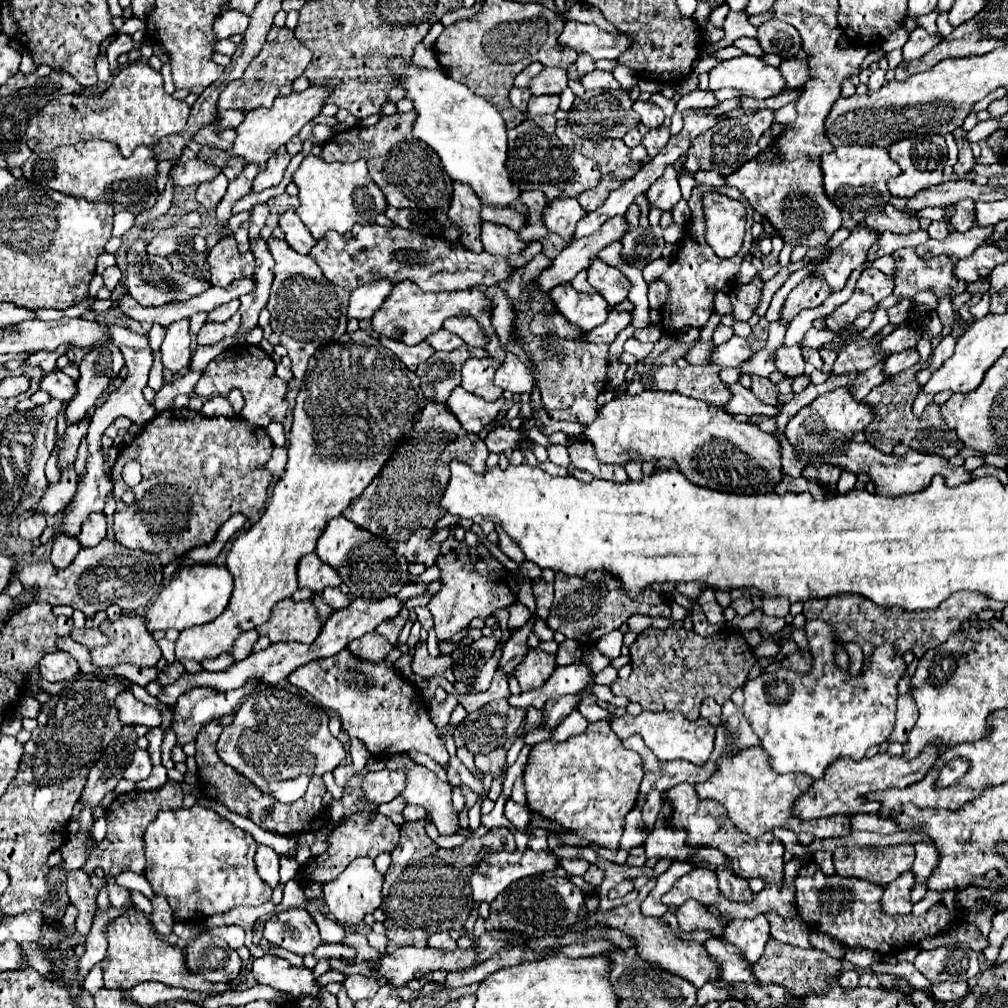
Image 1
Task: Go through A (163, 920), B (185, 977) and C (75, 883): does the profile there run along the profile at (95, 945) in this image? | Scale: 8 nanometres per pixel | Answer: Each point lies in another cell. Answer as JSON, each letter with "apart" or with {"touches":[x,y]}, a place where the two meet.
{"A":"apart","B":{"touches":[106,949]},"C":{"touches":[87,935]}}

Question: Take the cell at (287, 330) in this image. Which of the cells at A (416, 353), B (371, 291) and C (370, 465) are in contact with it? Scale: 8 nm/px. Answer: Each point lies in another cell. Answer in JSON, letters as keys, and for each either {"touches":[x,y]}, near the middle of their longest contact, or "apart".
{"A":"apart","B":{"touches":[348,304]},"C":{"touches":[319,348]}}

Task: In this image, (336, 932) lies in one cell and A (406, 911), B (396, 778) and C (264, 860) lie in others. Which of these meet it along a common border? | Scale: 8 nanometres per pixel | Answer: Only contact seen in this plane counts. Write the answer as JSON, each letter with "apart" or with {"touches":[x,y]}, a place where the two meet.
{"A":"apart","B":"apart","C":"apart"}

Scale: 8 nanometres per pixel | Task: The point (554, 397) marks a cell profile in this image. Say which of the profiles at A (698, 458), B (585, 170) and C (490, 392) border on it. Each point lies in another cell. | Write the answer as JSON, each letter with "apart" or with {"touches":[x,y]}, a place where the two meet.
{"A":{"touches":[594,420]},"B":"apart","C":"apart"}

